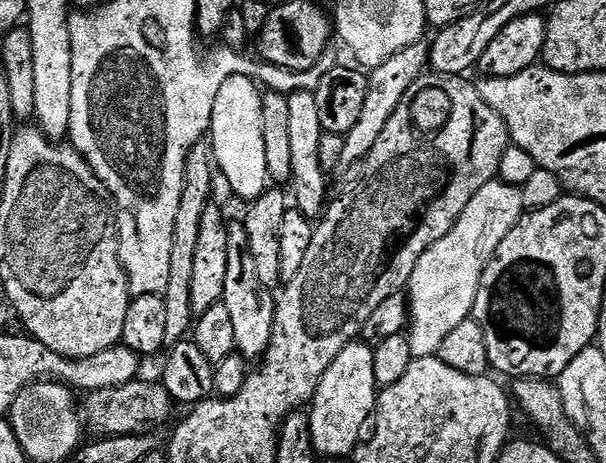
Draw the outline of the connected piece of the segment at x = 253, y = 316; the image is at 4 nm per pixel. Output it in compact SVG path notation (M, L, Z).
M243 225L228 226L229 232L229 264L226 271L226 284L223 303L230 310L234 322L235 349L248 360L259 359L268 349L268 341L276 319L276 303L273 291L263 286L255 268L255 257L248 247L247 234Z

